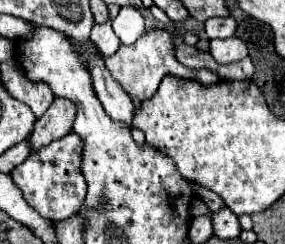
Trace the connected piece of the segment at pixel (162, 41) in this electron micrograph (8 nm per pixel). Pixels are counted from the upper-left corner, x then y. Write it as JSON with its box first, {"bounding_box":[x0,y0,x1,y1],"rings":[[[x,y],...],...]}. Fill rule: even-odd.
{"bounding_box":[106,31,220,101],"rings":[[[150,31],[150,33],[144,33],[130,47],[120,45],[120,49],[112,57],[106,59],[106,67],[110,69],[112,77],[126,89],[126,93],[130,97],[140,97],[140,101],[152,97],[158,91],[158,85],[166,75],[176,75],[182,79],[196,79],[198,83],[204,83],[204,85],[220,83],[220,77],[216,77],[214,71],[204,71],[204,69],[192,71],[192,69],[184,67],[182,63],[178,63],[174,57],[174,51],[172,51],[172,33],[168,33],[168,31]]]}

